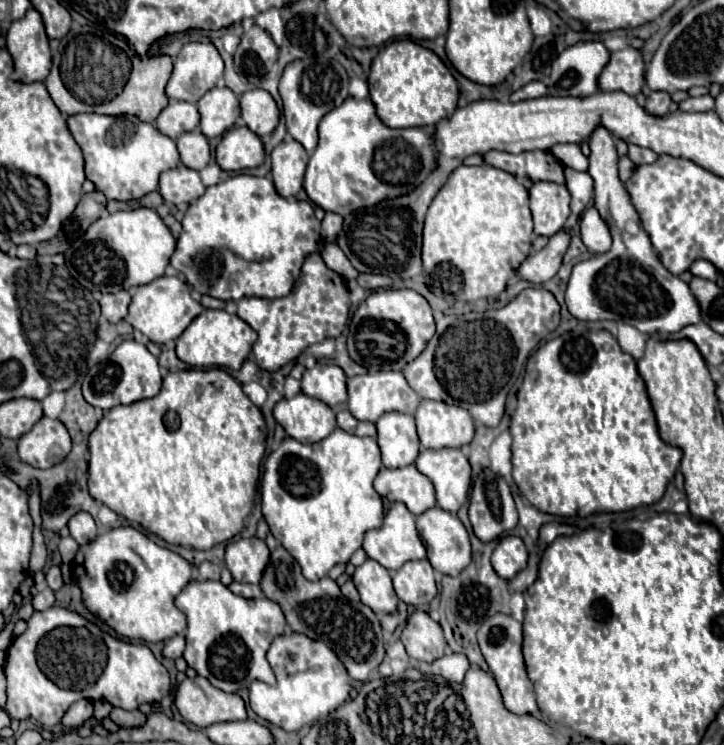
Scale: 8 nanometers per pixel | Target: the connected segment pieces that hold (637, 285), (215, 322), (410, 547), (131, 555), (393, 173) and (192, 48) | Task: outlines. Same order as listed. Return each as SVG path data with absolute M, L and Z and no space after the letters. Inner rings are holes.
M597 128L589 148L589 174L595 180L593 200L611 230L613 246L603 254L595 254L589 260L575 264L565 292L565 304L571 316L577 320L625 322L649 336L667 336L685 326L699 324L699 302L695 302L695 294L691 294L689 284L679 280L659 262L631 196L617 176L619 156L615 152L615 140L605 128ZM611 314L615 314L615 318L611 318Z
M205 310L177 338L177 358L193 368L225 366L229 370L239 370L243 360L251 352L255 340L257 340L255 330L237 314L227 314L225 310Z
M395 502L391 506L391 510L385 514L383 526L379 530L369 530L363 538L363 550L367 552L367 556L375 562L379 562L383 568L387 568L389 572L395 572L397 568L401 568L407 560L421 560L425 558L425 546L417 534L415 528L415 516L407 510L405 504Z
M131 526L111 528L103 534L97 534L97 538L87 546L81 546L79 552L83 556L81 562L77 562L77 566L73 568L73 576L81 588L83 604L91 614L95 614L109 628L113 628L119 636L143 642L163 642L181 634L187 628L185 614L173 604L173 598L191 580L191 564L179 554L149 542L139 530Z
M347 98L343 106L337 106L335 110L331 110L331 114L323 116L323 122L319 122L319 144L309 158L303 188L311 198L311 202L315 202L315 206L323 208L325 212L347 216L359 208L375 206L387 198L399 198L403 194L411 194L411 190L423 184L431 174L431 170L435 170L435 158L437 158L437 148L433 132L427 132L423 128L393 130L377 118L375 106L369 98L365 100Z
M189 42L183 46L179 56L175 58L175 68L173 68L171 80L167 84L167 98L195 104L195 102L199 102L199 98L203 94L207 94L211 88L217 86L217 80L221 76L223 76L223 58L219 56L217 48L213 44Z

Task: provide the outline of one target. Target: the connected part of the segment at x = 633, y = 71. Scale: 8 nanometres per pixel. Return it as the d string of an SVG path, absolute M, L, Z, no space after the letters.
M625 48L611 54L611 62L599 74L599 90L623 90L631 96L639 94L645 80L643 80L645 64L641 54L633 48Z

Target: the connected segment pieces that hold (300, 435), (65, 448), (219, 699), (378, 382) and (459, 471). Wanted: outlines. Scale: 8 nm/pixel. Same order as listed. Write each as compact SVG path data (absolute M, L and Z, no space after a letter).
M307 394L279 400L273 416L291 438L307 444L321 442L337 426L335 412L325 402L319 402Z
M43 416L17 442L19 460L33 468L51 468L71 450L71 438L59 420Z
M185 678L175 692L175 706L185 722L197 728L207 728L215 722L245 720L245 702L237 694L227 694L215 688L207 678Z
M377 372L365 376L353 376L347 380L349 412L363 422L377 422L387 412L401 412L401 414L415 414L421 398L409 388L403 372Z
M457 448L421 450L415 466L421 474L431 478L437 504L447 512L457 514L465 504L471 486L471 466L463 452Z

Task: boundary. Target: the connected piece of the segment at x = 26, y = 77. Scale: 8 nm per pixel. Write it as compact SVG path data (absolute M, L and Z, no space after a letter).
M31 8L25 18L11 24L7 32L7 50L13 58L13 80L31 84L43 82L51 68L49 40L41 22L41 14Z

